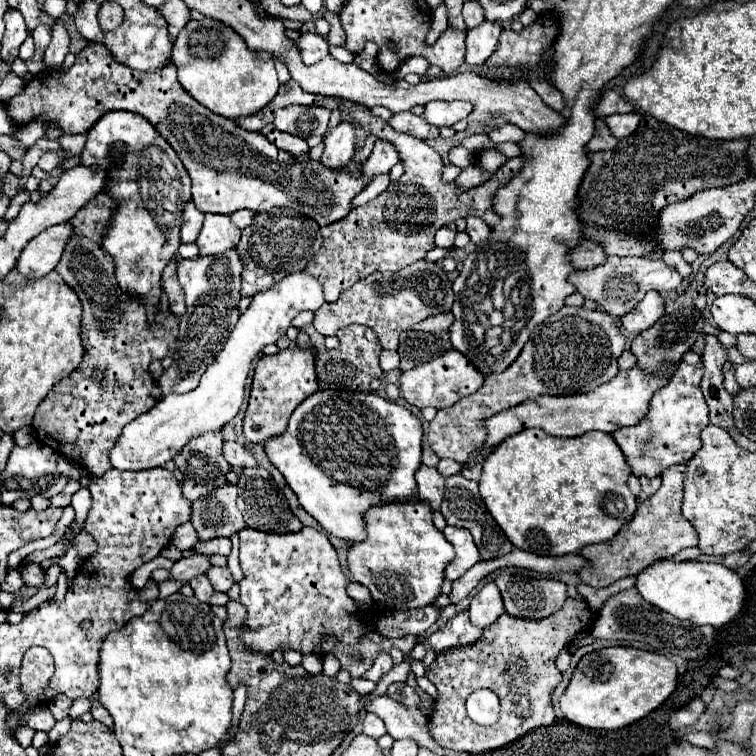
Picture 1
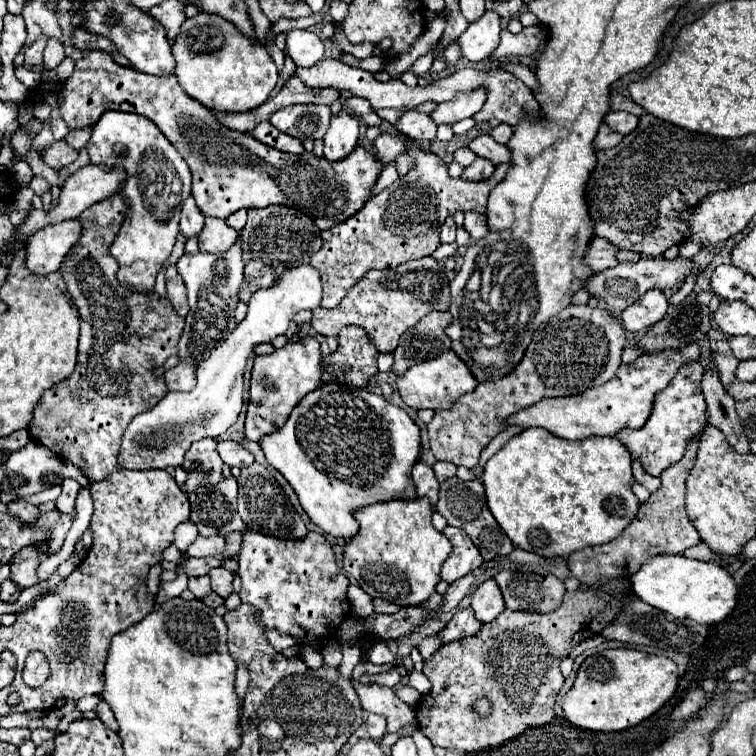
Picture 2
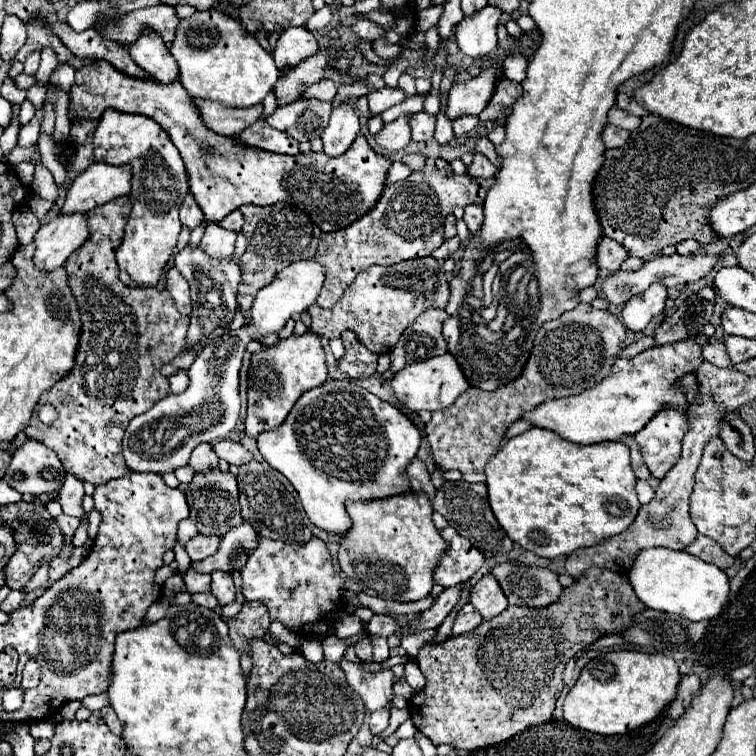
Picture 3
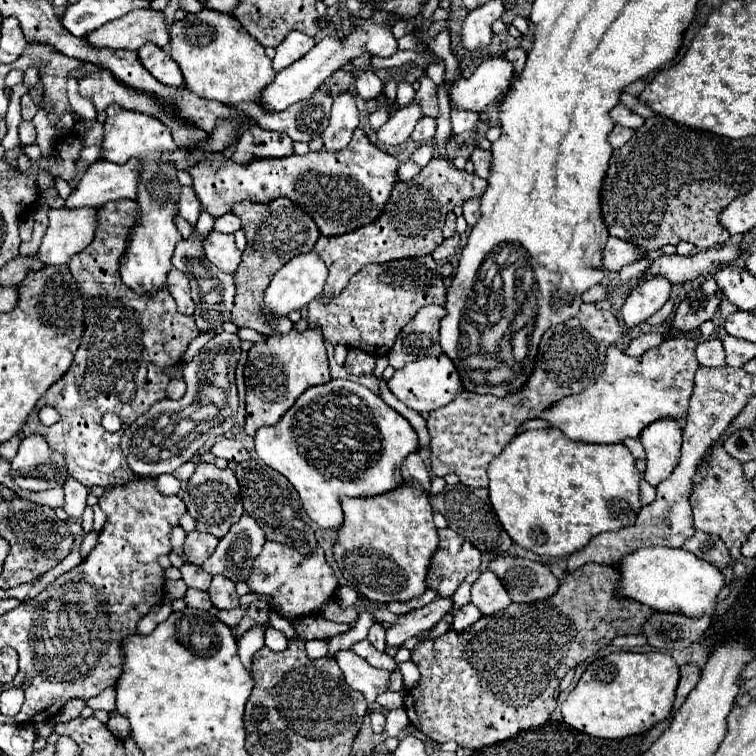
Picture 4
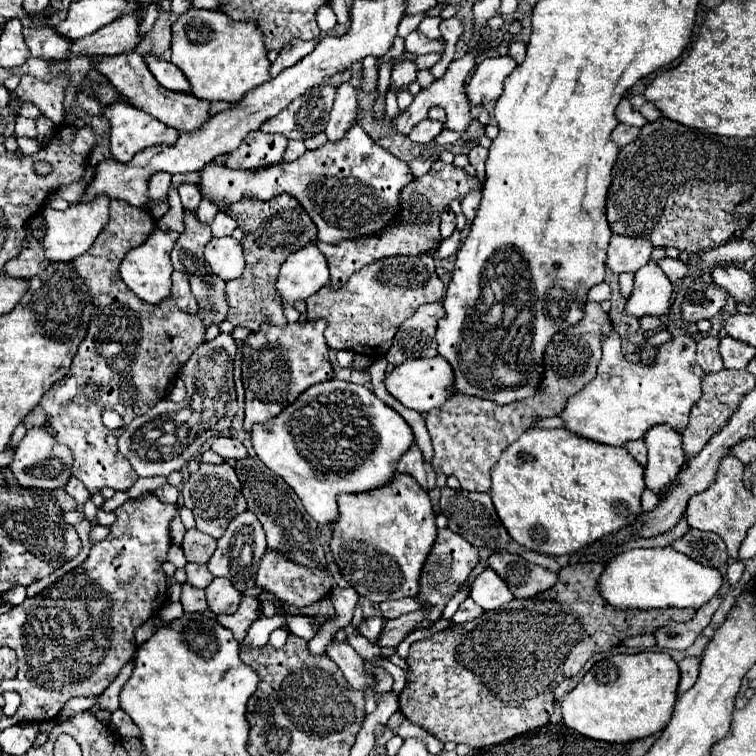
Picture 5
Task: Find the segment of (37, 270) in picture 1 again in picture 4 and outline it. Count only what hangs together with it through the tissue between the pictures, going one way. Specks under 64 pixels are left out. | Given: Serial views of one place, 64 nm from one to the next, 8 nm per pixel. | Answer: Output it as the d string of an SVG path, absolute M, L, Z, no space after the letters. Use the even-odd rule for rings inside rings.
M60 208L50 210L50 226L42 238L38 256L42 264L68 264L94 238L98 208Z

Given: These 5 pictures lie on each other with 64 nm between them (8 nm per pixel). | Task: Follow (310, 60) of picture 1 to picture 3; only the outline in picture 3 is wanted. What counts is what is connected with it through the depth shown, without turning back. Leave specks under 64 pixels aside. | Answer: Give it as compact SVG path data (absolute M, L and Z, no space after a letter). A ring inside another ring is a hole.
M288 28L280 34L274 48L274 64L278 70L284 66L296 66L300 60L318 52L318 40L306 28Z

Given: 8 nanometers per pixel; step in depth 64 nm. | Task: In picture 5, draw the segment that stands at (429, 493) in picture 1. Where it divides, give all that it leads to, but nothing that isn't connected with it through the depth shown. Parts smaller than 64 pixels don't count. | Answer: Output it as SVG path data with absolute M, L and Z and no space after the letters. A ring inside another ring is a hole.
M414 444L408 452L402 454L402 458L398 460L396 470L414 476L416 482L418 482L422 488L426 488L426 470L424 470L424 460L422 460L422 452L420 452L420 448L418 448L416 444Z

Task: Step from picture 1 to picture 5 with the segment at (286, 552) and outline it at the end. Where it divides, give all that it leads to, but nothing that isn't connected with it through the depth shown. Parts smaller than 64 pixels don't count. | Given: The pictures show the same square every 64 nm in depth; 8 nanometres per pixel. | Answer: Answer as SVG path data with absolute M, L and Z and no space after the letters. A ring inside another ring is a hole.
M268 550L266 556L264 556L264 560L260 560L260 568L258 568L258 576L256 576L256 586L266 588L276 598L280 598L280 600L284 600L288 604L308 606L308 604L318 602L320 598L324 598L330 592L330 588L332 588L332 576L330 576L328 570L320 570L320 568L310 570L310 568L304 568L300 564L290 562L284 554Z

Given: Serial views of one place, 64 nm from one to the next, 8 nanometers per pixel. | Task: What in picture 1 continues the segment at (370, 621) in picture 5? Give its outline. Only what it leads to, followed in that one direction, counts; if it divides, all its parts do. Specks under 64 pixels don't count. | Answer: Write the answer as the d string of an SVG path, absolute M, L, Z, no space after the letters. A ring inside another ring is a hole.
M380 652L380 654L376 656L376 660L374 660L374 666L366 672L366 676L364 676L364 678L372 680L372 682L378 682L378 680L380 680L380 676L382 676L382 674L386 674L392 666L394 666L392 656L390 656L388 652Z

